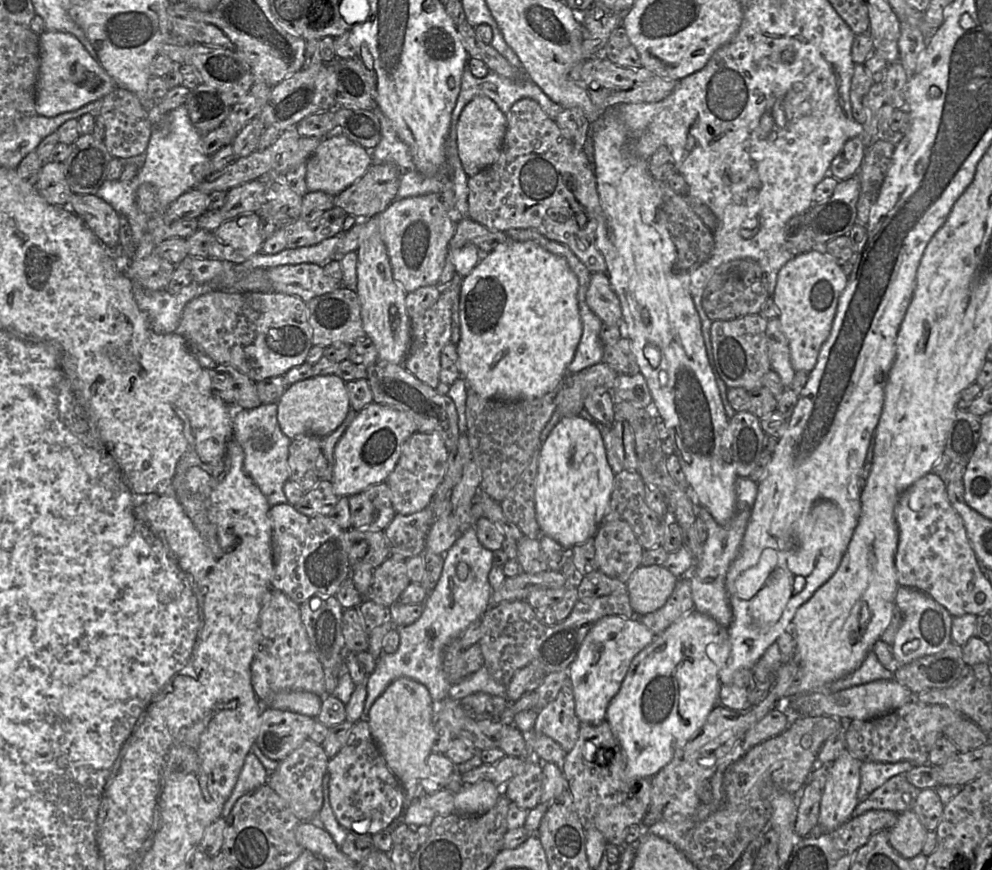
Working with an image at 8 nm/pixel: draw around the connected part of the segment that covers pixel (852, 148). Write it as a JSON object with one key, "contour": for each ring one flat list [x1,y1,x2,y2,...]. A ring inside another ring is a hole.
{"contour":[[861,136,849,139,842,150,833,158,828,175,832,175,838,181,856,175,865,153,866,148]]}

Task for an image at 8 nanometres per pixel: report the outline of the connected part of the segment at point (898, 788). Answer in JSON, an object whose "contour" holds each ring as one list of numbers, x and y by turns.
{"contour":[[904,773,899,774,874,790,865,800,858,802,852,817,870,810,887,810,897,814,912,810,920,791,907,781]]}

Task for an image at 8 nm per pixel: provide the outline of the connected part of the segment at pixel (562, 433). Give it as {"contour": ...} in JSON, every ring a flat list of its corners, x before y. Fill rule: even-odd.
{"contour":[[580,415,562,417,540,448,535,509,541,533,566,549,593,538,603,522,614,476,597,427]]}

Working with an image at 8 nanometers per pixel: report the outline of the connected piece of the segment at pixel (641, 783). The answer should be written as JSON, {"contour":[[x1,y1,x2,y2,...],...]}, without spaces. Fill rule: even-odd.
{"contour":[[604,720,597,726,581,722,578,739,571,751,559,764,568,781,568,790,573,798,573,803,579,819,585,829,595,828,599,830,608,843,619,847,625,846,626,829,632,824,640,824,646,815,651,803,651,778,630,778,626,774,626,756,614,736,609,723],[600,747,611,749,614,753,612,760,606,765,595,762,596,752]]}

